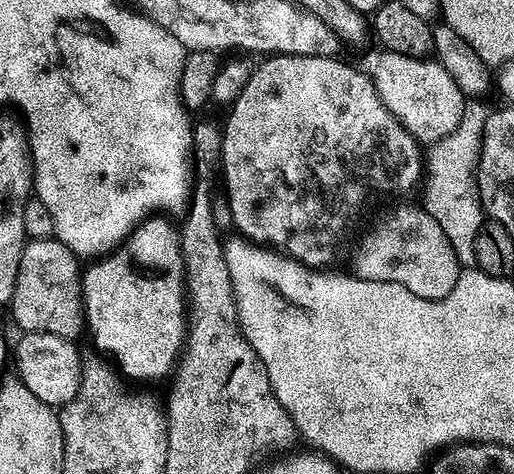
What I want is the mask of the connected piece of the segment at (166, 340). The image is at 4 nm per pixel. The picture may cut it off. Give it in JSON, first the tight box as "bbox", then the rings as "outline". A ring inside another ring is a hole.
{"bbox":[82,217,186,379],"outline":[[[156,217],[141,223],[115,251],[89,262],[82,271],[84,318],[87,334],[92,334],[92,343],[97,347],[93,348],[100,353],[109,351],[116,358],[115,366],[119,374],[129,375],[132,379],[164,379],[168,374],[171,376],[186,342],[185,258],[177,224],[168,219],[171,218]]]}

